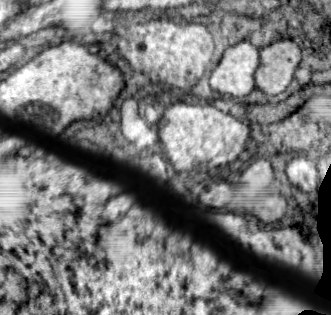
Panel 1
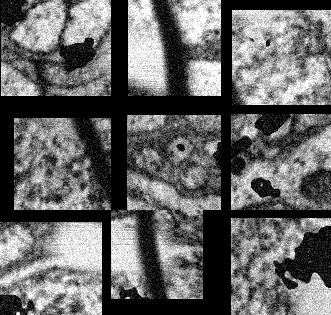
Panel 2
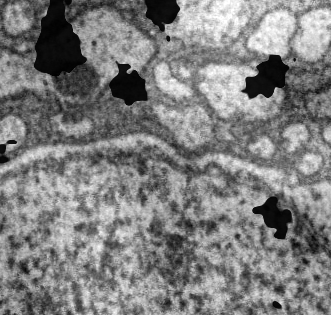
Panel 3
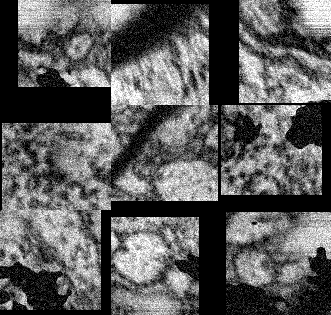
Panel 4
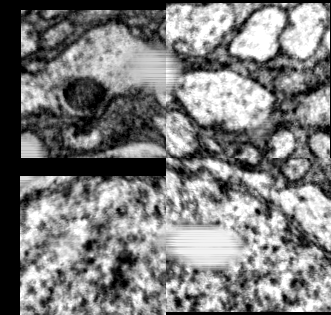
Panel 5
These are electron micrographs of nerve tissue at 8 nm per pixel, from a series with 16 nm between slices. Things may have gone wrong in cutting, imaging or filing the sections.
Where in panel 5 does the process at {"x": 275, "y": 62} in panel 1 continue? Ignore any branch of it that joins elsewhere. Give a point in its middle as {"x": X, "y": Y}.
{"x": 302, "y": 36}

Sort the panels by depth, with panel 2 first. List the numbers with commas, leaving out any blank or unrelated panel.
2, 1, 3, 5, 4

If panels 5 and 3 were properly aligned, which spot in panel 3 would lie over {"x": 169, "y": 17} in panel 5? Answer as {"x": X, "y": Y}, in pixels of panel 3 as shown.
{"x": 186, "y": 9}

